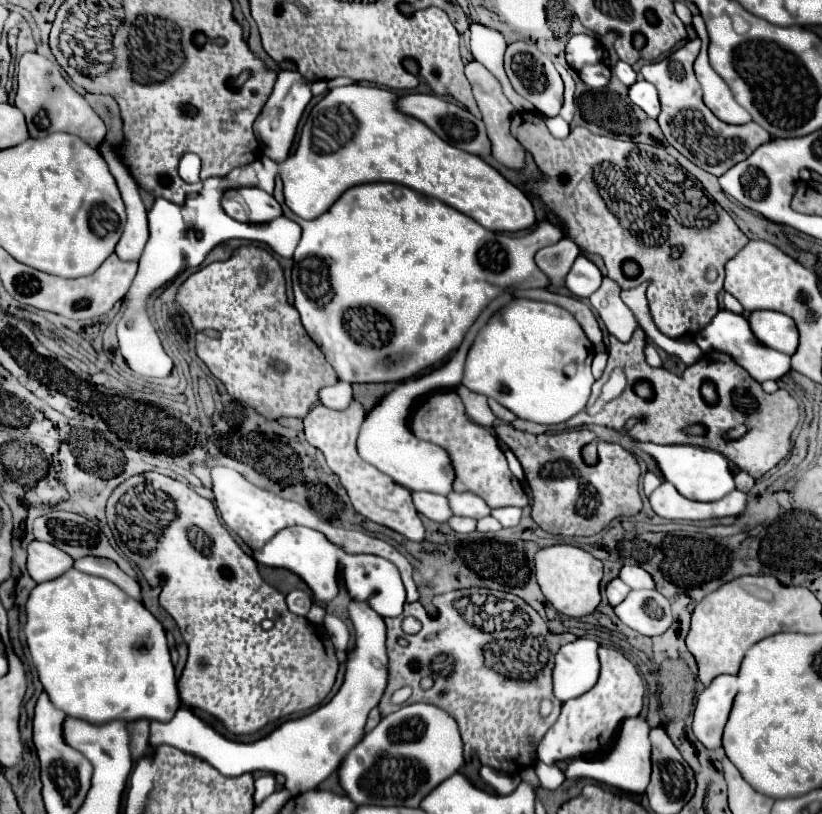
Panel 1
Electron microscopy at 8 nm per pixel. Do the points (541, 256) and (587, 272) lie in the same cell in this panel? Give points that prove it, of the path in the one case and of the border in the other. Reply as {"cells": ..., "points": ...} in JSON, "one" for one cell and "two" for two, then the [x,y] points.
{"cells":"two","points":[[564,287],[565,277],[569,274],[571,267],[574,265],[575,259],[577,259],[577,257],[583,253]]}

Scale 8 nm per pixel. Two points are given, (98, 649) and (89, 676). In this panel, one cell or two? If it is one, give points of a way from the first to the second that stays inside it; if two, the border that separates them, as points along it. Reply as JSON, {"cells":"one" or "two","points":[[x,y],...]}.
{"cells":"one","points":[[98,666]]}

